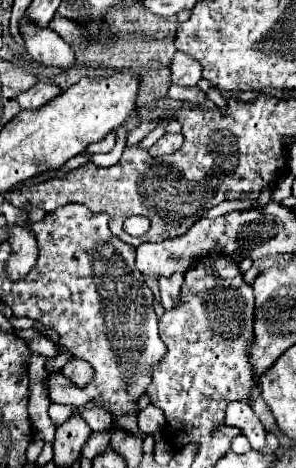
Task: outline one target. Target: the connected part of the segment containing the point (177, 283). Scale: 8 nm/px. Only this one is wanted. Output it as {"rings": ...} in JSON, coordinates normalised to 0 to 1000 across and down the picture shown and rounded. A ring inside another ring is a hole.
{"rings":[[[584,583],[584,592],[537,592],[537,622],[544,622],[544,652],[557,660],[584,660],[605,652],[605,626],[618,609],[618,588]]]}

